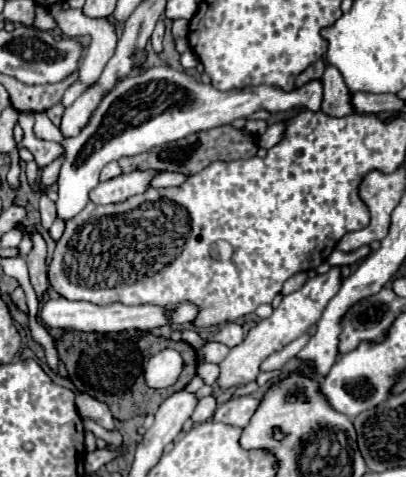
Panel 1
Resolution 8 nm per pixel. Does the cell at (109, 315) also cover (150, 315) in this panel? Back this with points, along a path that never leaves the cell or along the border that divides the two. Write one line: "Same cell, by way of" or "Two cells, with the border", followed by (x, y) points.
Same cell, by way of (129, 322)

